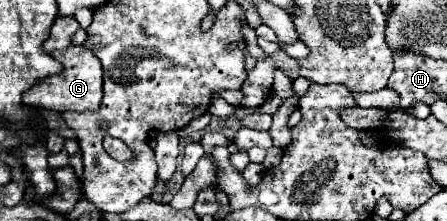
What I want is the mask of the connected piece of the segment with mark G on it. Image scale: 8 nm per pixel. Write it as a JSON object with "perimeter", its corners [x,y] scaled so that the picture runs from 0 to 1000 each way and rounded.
{"perimeter":[[[152,208],[148,226],[121,226],[116,253],[143,299],[143,317],[125,344],[98,353],[85,389],[54,425],[54,471],[76,489],[103,489],[125,507],[188,507],[188,498],[219,498],[228,452],[228,299],[224,271],[206,244],[206,226],[188,208]]]}

